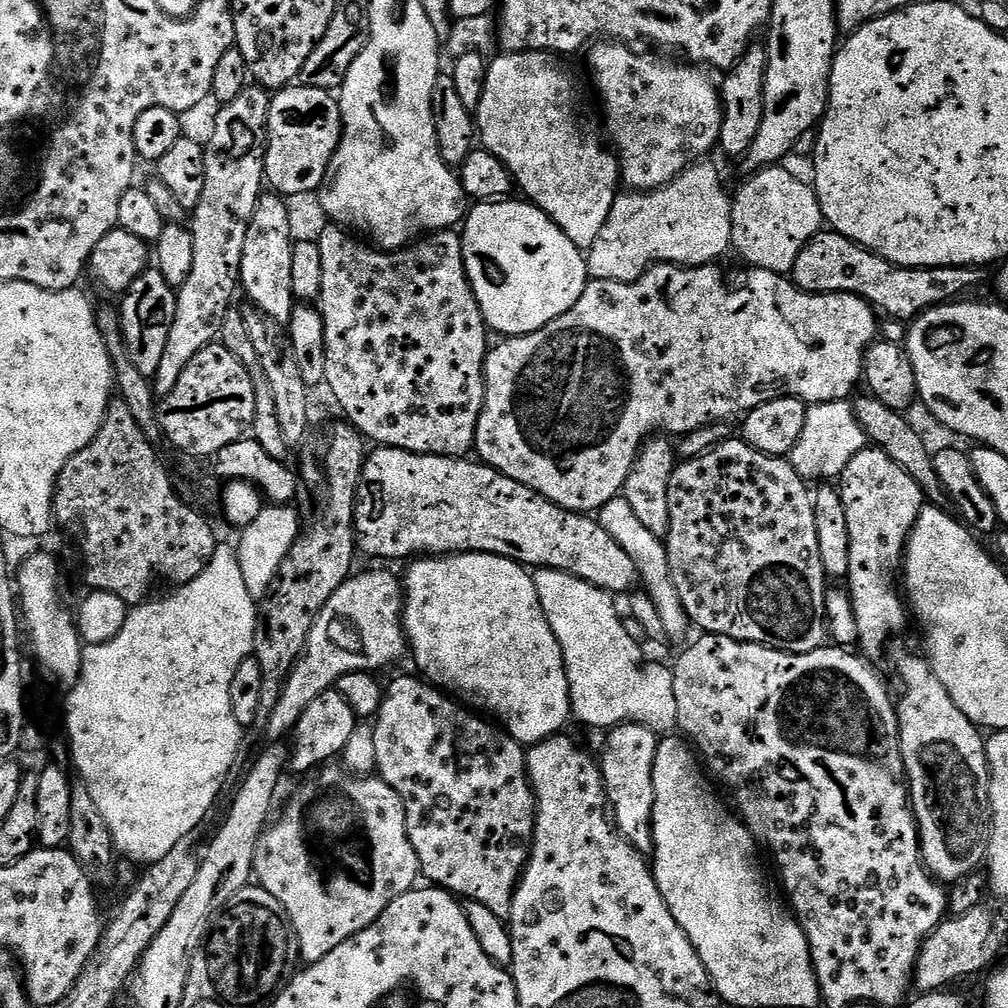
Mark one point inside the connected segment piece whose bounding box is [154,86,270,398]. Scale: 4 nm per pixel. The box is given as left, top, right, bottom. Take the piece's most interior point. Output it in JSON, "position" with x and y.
{"position":[234,153]}

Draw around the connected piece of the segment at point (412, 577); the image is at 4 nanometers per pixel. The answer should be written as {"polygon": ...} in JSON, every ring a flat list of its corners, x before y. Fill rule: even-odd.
{"polygon":[[458,552,455,556,416,558,407,565,407,568,408,573,402,576,402,623,404,635,410,645,410,656,412,652,413,658,416,659,417,669,415,668,415,671,427,683,445,693,457,694,456,692,461,692,464,696,473,696,471,707,483,710,489,717,497,716,497,718,492,718,498,721,499,727,522,745,531,746,540,743,541,740,547,740,549,736,557,735,563,729,560,727,572,716,572,703,570,702,570,690,568,689,562,650,558,646,558,638,554,638,554,630,550,630,550,622,542,610,542,602,538,602,538,590,532,581,533,573,517,560,485,552]]}

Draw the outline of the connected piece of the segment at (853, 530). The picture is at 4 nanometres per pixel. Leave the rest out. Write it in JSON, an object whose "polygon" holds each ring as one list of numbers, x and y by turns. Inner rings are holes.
{"polygon":[[875,446,863,448,850,458,846,470,838,477,838,491,846,512,846,530,850,530,850,570,846,577,846,591,852,598,858,626,856,644,865,657,872,658,870,656,882,651,884,643,895,632,902,631,904,623,910,620,897,588,898,573,902,568,904,550,908,547,908,536,926,501,918,482,914,482,894,458]]}

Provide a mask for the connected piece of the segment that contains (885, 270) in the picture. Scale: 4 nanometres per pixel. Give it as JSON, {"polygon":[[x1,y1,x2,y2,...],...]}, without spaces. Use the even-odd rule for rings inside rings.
{"polygon":[[821,230,798,254,790,273,793,284,802,292,845,292,855,296,863,296,877,313,889,316,892,320,904,320,911,322,921,316,926,310,937,308,939,304,951,304,959,301,963,292,976,288,984,280,985,269,963,268,962,266,934,266,933,268,899,268,897,264,891,264,873,252,867,252,865,248,853,240,847,240,842,234,831,230]]}

